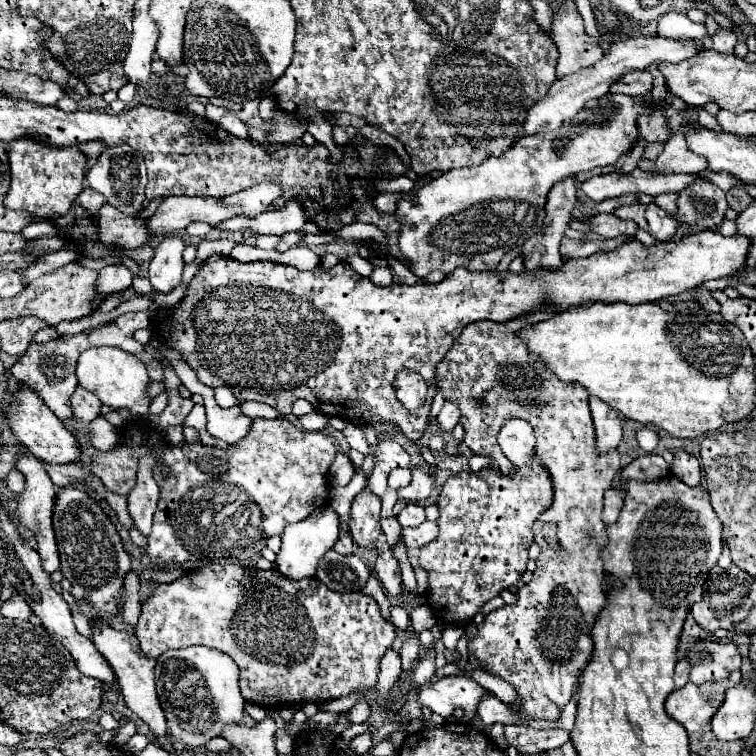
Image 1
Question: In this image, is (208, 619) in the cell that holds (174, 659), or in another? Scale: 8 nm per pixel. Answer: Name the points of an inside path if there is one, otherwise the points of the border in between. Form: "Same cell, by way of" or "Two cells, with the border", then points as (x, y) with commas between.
Two cells, with the border (156, 659), (169, 650), (196, 645), (220, 650), (228, 654), (239, 667), (240, 691), (245, 700)

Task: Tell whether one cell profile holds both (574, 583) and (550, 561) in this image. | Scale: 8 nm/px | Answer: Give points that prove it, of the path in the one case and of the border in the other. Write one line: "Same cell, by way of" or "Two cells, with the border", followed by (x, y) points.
Same cell, by way of (560, 566)

